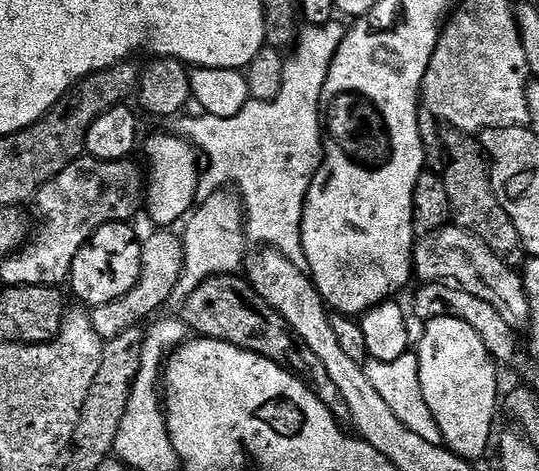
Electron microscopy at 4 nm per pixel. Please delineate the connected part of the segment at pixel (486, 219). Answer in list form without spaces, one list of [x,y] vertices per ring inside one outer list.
[[[448,126],[443,130],[441,140],[449,162],[442,175],[448,189],[452,223],[478,236],[498,256],[510,258],[516,251],[520,251],[520,237],[517,236],[513,220],[505,212],[505,208],[501,207],[492,190],[490,161],[483,150],[482,141],[463,130]]]

